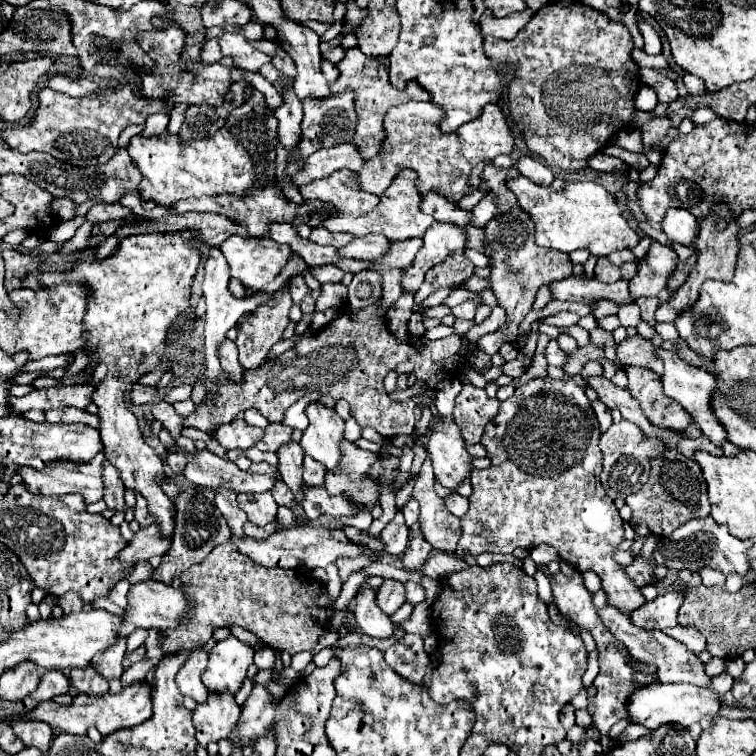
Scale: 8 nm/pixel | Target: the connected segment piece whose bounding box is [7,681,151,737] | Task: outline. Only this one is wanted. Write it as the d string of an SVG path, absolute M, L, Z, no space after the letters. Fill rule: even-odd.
M143 681L143 683L133 683L131 687L123 689L117 695L113 695L113 693L105 693L101 697L77 695L69 707L61 707L53 701L43 701L33 711L29 711L25 715L11 715L7 721L9 723L13 723L17 719L43 721L43 723L51 725L53 729L57 729L59 733L71 733L71 735L87 735L87 731L91 727L95 727L103 737L107 737L119 729L135 727L135 725L147 721L149 717L151 717L151 687L147 681Z

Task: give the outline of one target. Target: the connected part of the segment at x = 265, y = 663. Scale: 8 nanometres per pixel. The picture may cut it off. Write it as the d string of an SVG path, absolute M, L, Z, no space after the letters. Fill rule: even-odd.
M263 647L255 653L255 665L259 669L273 669L275 665L275 651L271 647Z

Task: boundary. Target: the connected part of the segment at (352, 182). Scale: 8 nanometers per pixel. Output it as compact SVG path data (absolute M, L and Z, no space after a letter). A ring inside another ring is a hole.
M349 169L335 171L325 179L311 181L309 185L299 187L303 199L319 199L325 203L333 203L335 209L349 213L353 217L363 217L375 205L379 205L379 197L359 189L359 177L349 173Z

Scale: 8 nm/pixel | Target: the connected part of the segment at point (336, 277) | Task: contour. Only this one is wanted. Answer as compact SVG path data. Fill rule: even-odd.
M317 265L311 269L311 275L319 281L319 283L337 283L343 279L343 271L335 265Z

